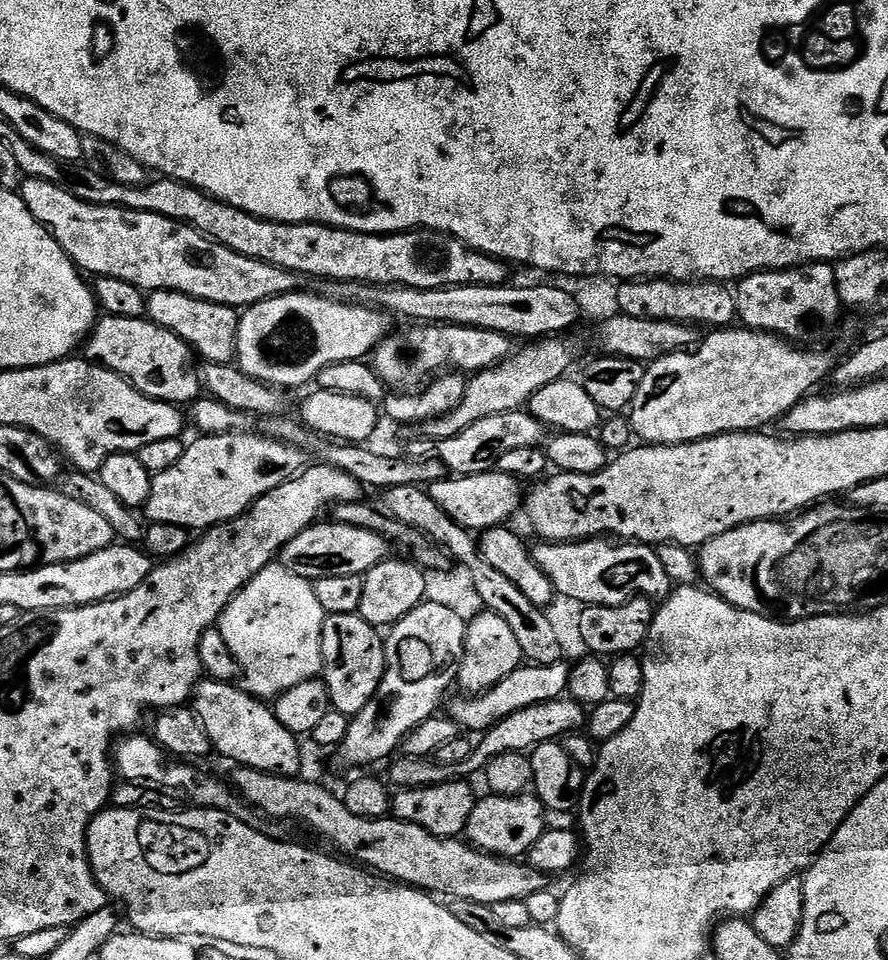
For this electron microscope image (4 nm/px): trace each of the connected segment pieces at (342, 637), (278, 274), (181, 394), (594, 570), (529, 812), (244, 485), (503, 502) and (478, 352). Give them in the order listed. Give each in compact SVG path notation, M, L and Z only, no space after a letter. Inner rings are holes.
M357 613L334 614L322 626L322 681L328 687L331 707L348 717L356 716L376 696L386 674L385 637L381 629L366 622Z
M25 179L19 193L30 214L34 214L34 218L58 242L58 246L62 246L62 250L71 258L77 269L85 273L93 272L93 277L96 278L122 278L122 282L130 282L141 290L165 288L171 292L202 298L206 302L225 304L237 310L249 308L251 304L275 296L285 296L288 292L297 291L302 284L301 277L290 270L254 258L246 258L209 236L204 236L190 225L179 224L178 221L165 216L129 208L94 206L90 202L82 202L82 198L74 198L74 194L62 190L62 186L54 186L54 182Z
M105 315L97 319L86 341L87 348L86 356L92 363L118 374L150 398L177 406L188 406L201 399L200 364L196 353L178 334L150 319Z
M608 538L574 540L571 542L540 542L531 549L534 562L550 578L553 589L568 600L577 600L577 605L601 604L602 606L622 606L635 596L644 596L647 600L660 602L673 591L672 579L666 574L662 562L658 562L656 548L639 542L613 542Z
M535 794L518 796L497 796L477 799L474 810L468 819L466 829L467 843L490 856L501 858L520 858L529 852L546 831L546 809Z
M252 430L227 432L221 436L201 435L196 439L200 440L189 443L182 458L178 458L170 470L162 470L153 475L150 498L146 505L147 519L151 523L182 526L189 530L207 530L217 524L225 524L227 520L242 515L254 502L258 502L258 498L262 498L262 494L270 494L270 490L282 486L282 482L299 476L310 464L309 454L301 448L271 440L269 436L261 436Z
M493 470L473 476L453 475L449 479L439 480L437 484L427 485L426 491L432 495L434 502L438 502L438 506L442 506L449 518L458 522L458 526L480 534L490 528L499 528L515 517L522 503L520 484L517 477Z
M416 324L415 326L404 326L399 330L393 331L389 334L385 340L376 347L374 353L374 367L376 373L379 374L380 380L383 382L385 389L391 390L396 394L411 394L419 392L421 388L428 387L437 376L441 375L445 370L455 370L461 374L475 374L481 372L483 368L493 368L496 364L500 363L501 360L506 359L507 356L513 351L514 344L509 337L503 336L500 332L491 332L490 330L482 330L481 328L459 328L457 324Z

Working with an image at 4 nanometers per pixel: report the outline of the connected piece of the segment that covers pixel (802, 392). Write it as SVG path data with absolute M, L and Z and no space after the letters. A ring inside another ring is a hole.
M743 326L716 330L705 335L691 350L675 352L651 361L644 369L642 386L634 394L630 419L632 431L644 444L689 444L724 432L750 432L763 424L779 421L791 408L809 395L834 372L834 359L824 350L797 346L770 332L757 332Z

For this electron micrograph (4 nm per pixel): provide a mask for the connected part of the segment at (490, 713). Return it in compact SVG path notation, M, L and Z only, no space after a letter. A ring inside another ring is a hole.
M561 662L558 664L537 664L535 666L521 666L514 670L502 682L498 682L492 689L483 694L464 694L452 704L450 715L455 724L461 729L468 728L475 734L483 733L485 730L498 723L502 718L522 710L526 706L541 704L547 700L559 700L568 690L569 665Z

